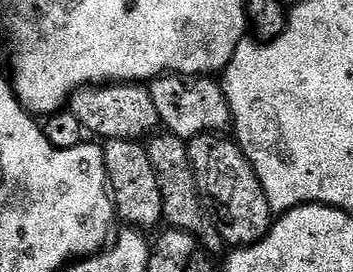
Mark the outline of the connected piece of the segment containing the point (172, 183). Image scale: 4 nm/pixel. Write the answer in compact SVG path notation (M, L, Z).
M164 130L153 135L147 141L146 147L150 162L154 166L154 172L158 174L158 186L162 190L164 220L171 227L181 228L184 232L189 232L203 251L213 254L225 251L224 239L220 236L211 215L205 209L204 201L200 198L198 182L194 178L194 170L190 166L190 154L186 141L181 136Z

